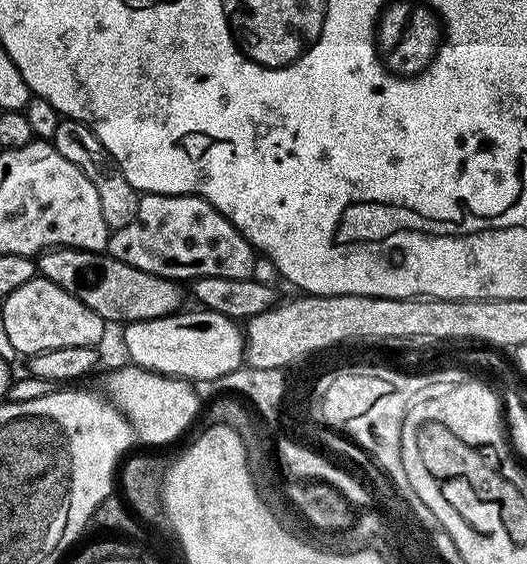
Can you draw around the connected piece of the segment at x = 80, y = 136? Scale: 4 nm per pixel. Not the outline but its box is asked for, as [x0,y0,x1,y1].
[51,119,142,231]

